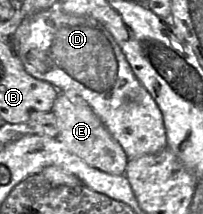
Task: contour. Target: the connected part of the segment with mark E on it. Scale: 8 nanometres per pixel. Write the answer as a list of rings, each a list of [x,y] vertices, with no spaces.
[[[59,92],[52,111],[57,125],[58,137],[66,148],[89,166],[111,175],[124,175],[129,158],[122,146],[110,134],[89,104],[80,96],[67,97]]]

